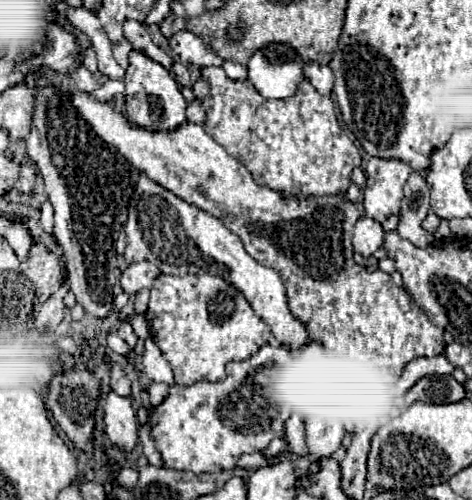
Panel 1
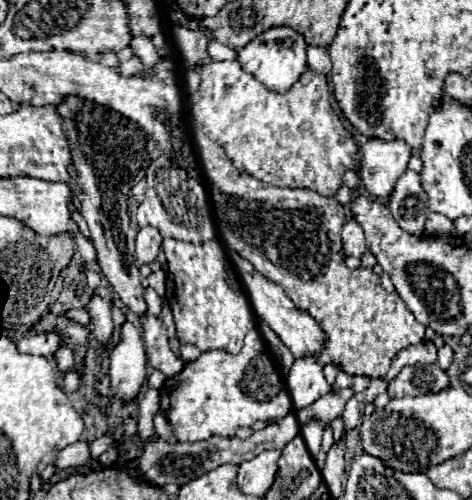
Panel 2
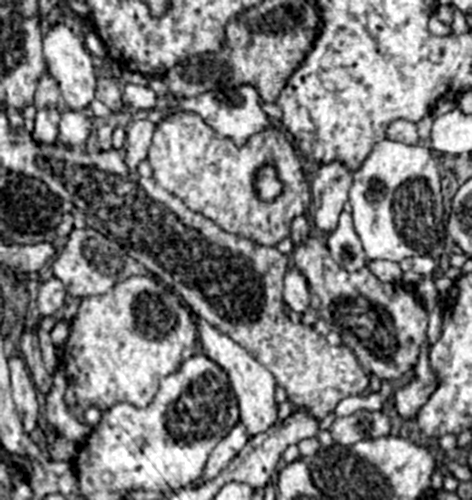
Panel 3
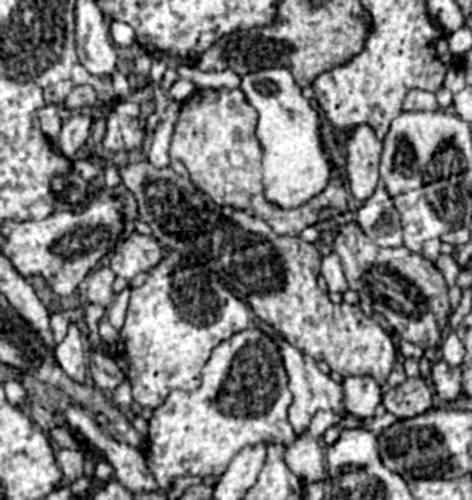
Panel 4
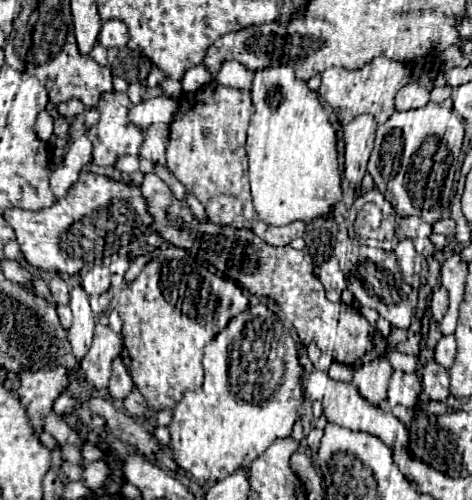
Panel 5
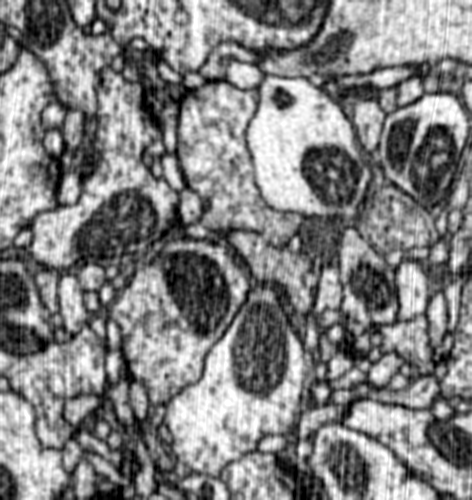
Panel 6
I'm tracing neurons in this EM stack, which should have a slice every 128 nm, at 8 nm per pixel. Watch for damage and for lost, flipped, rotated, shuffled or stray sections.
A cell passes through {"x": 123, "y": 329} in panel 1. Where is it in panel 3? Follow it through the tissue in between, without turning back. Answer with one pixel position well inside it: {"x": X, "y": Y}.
{"x": 48, "y": 351}

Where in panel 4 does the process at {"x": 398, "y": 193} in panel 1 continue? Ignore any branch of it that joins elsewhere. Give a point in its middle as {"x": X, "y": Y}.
{"x": 364, "y": 151}

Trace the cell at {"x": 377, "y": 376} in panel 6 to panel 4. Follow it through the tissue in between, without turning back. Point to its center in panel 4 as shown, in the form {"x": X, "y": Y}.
{"x": 361, "y": 394}

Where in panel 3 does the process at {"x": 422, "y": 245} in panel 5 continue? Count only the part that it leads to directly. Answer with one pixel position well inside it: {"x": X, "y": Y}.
{"x": 389, "y": 272}

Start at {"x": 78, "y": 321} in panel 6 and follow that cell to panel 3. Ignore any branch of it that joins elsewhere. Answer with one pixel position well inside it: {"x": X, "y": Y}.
{"x": 24, "y": 391}

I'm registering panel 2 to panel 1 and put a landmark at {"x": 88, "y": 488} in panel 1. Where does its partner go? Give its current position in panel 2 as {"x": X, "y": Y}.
{"x": 82, "y": 456}

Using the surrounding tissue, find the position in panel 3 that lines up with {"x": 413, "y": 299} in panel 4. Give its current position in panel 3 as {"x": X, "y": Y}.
{"x": 375, "y": 320}

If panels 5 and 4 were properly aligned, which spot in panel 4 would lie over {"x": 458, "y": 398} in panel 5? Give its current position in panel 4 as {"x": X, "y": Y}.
{"x": 458, "y": 397}

